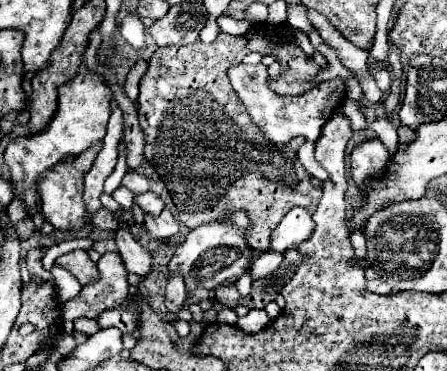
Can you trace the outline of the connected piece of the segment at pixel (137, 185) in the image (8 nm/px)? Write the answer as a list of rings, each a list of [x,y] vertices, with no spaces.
[[[135,172],[125,174],[125,178],[123,178],[123,186],[129,188],[129,190],[133,190],[135,194],[149,192],[149,180],[147,180],[145,176],[141,176],[141,174],[135,174]]]

